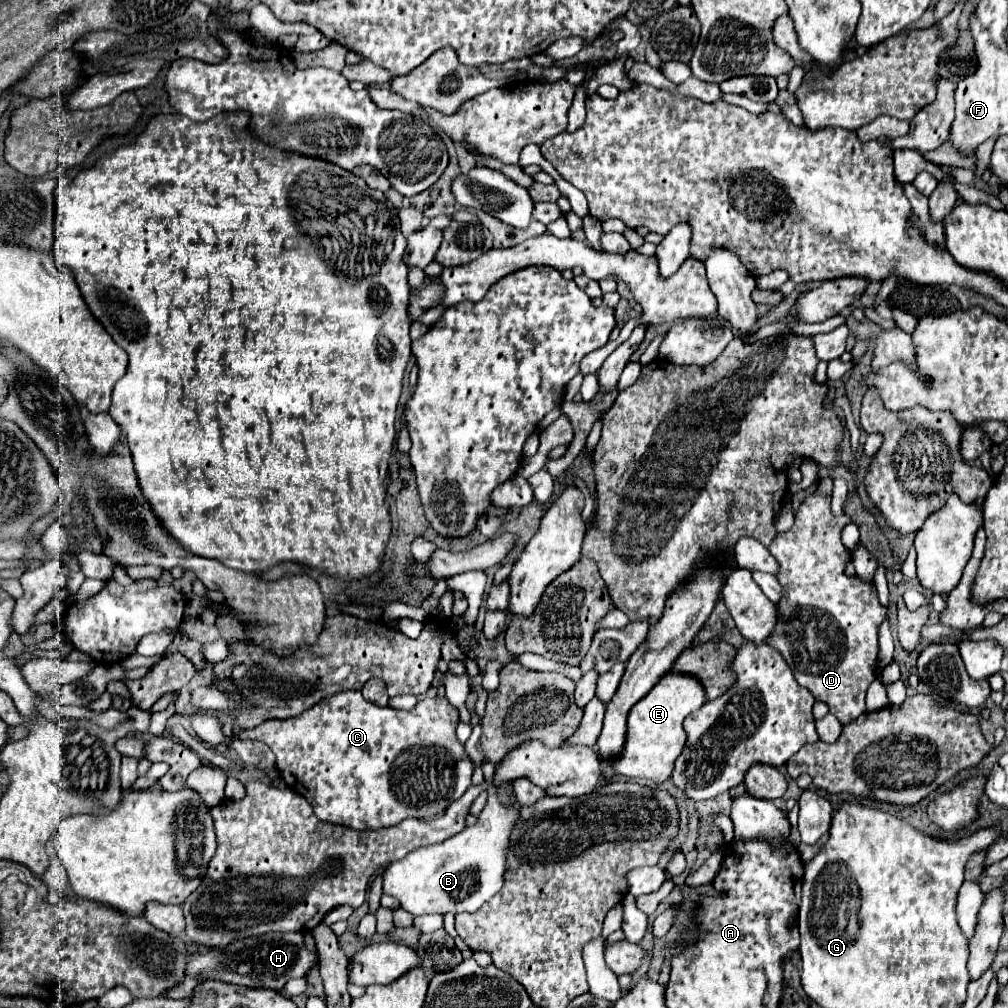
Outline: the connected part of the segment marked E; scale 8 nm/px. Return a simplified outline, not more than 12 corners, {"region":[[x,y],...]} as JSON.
{"region":[[664,675],[628,713],[614,773],[664,783],[700,709],[696,677]]}

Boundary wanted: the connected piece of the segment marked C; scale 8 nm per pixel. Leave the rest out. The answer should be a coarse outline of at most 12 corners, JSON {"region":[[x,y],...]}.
{"region":[[340,691],[240,731],[318,819],[444,813],[474,763],[458,711]]}

